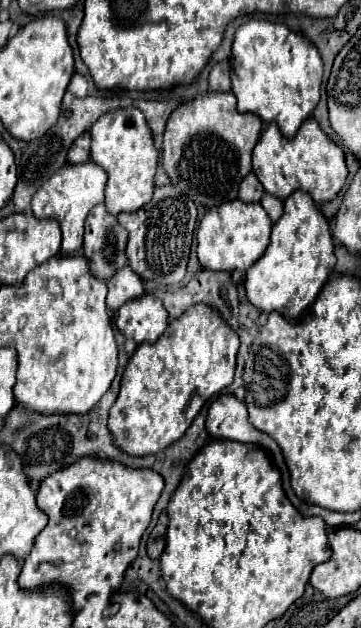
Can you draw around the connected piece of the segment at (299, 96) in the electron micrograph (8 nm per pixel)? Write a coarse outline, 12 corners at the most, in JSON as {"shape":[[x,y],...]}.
{"shape":[[282,23],[234,37],[238,111],[296,135],[320,101],[322,57]]}

